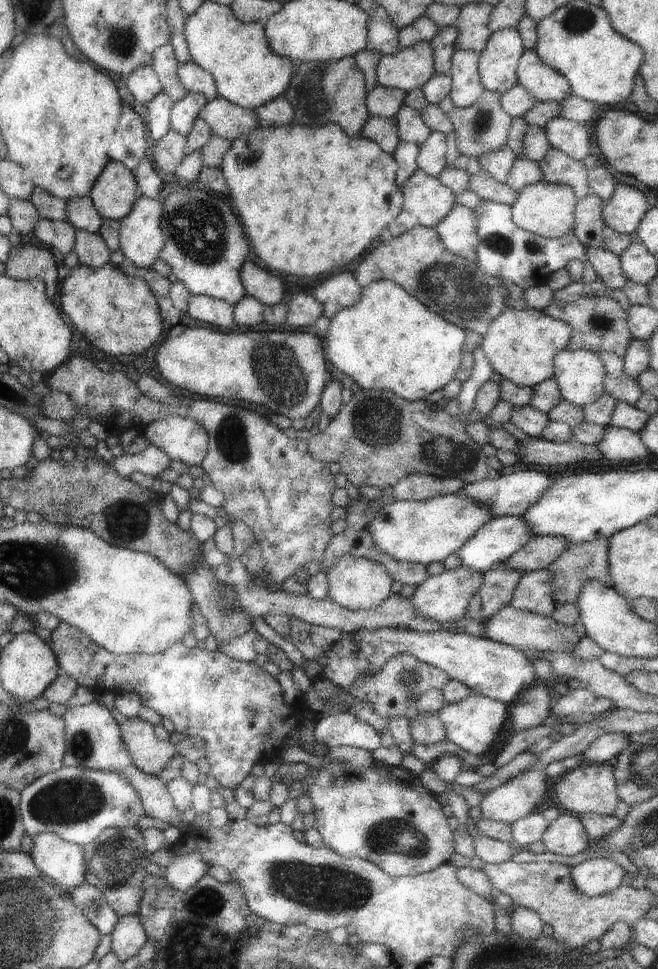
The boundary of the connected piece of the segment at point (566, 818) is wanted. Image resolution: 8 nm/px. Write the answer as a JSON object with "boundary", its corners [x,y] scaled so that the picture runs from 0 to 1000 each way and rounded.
{"boundary":[[[859,838],[840,846],[822,865],[830,877],[869,883],[892,878],[898,872],[891,852],[872,839]]]}

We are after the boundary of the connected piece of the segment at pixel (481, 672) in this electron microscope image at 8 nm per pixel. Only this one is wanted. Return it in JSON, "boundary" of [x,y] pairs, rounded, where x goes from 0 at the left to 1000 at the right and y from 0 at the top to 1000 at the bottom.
{"boundary":[[[578,647],[541,649],[529,654],[559,680],[565,695],[573,695],[597,677],[623,676],[673,690],[684,700],[704,704],[720,715],[774,728],[787,720],[796,709],[815,702],[805,680],[796,679],[790,670],[707,651],[628,651],[616,647]]]}

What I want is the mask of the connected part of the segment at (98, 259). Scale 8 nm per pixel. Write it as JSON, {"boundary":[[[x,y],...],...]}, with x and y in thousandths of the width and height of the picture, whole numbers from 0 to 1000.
{"boundary":[[[117,237],[111,257],[125,273],[152,277],[167,270],[169,258],[150,239]]]}

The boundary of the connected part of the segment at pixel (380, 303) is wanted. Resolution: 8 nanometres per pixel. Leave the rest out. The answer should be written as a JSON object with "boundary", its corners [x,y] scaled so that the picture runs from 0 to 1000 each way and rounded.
{"boundary":[[[590,288],[573,289],[550,296],[546,313],[521,318],[508,325],[489,349],[498,374],[520,386],[532,388],[547,401],[596,402],[602,409],[622,414],[646,413],[650,407],[673,401],[684,392],[696,388],[702,379],[702,361],[708,353],[708,345],[702,337],[678,332],[638,310],[632,310],[612,295]]]}

